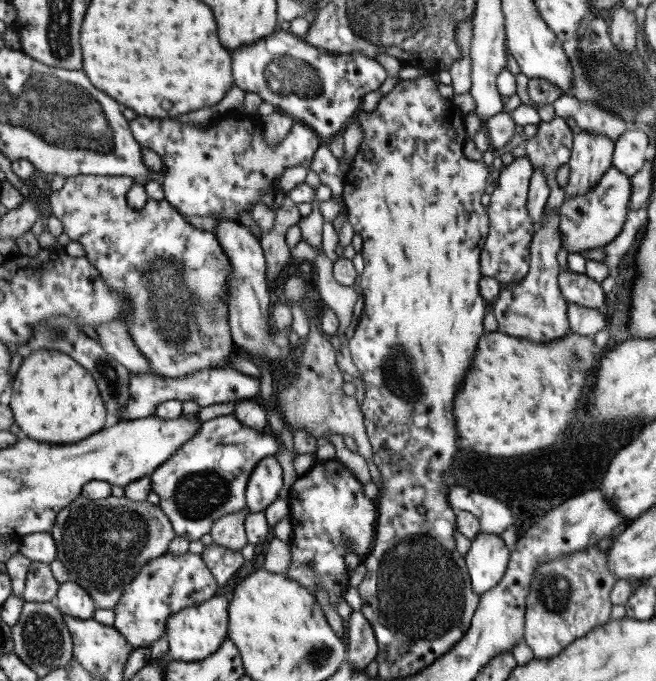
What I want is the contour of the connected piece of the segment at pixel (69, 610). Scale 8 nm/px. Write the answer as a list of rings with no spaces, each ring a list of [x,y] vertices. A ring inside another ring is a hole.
[[[69,580],[58,583],[56,596],[53,599],[55,607],[62,614],[78,619],[91,619],[96,609],[93,599],[80,586]]]

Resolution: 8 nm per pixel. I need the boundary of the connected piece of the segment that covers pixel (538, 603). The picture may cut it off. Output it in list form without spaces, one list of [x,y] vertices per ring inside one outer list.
[[[595,545],[587,549],[566,555],[559,555],[555,560],[539,564],[532,570],[532,577],[526,594],[523,621],[523,641],[533,653],[533,659],[548,659],[559,654],[570,642],[585,636],[597,625],[605,624],[611,618],[612,604],[609,593],[616,578],[605,563],[605,551],[599,551]]]

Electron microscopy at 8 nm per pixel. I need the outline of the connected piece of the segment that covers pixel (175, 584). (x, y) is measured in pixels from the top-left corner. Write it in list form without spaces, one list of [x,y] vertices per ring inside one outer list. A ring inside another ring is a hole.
[[[189,551],[178,555],[163,553],[149,564],[141,566],[139,572],[127,584],[123,584],[119,600],[111,608],[114,612],[112,627],[133,649],[150,648],[155,640],[166,634],[169,616],[182,608],[201,604],[214,597],[217,587],[200,554]]]

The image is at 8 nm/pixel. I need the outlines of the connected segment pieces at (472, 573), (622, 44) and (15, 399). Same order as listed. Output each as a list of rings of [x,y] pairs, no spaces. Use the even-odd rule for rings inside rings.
[[[479,532],[470,540],[463,559],[475,594],[487,592],[501,580],[509,555],[507,546],[498,534]]]
[[[619,4],[609,11],[610,16],[608,33],[611,44],[621,52],[627,54],[634,52],[636,50],[635,34],[637,34],[635,15]]]
[[[45,349],[27,352],[27,356],[23,358],[11,384],[11,402],[8,408],[13,412],[14,423],[21,428],[21,432],[27,438],[33,438],[39,442],[51,442],[51,444],[71,444],[91,436],[103,428],[106,415],[105,405],[102,398],[99,398],[95,380],[89,376],[89,372],[85,372],[69,356]]]

